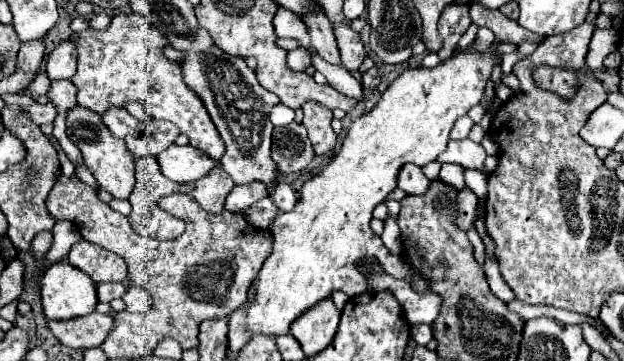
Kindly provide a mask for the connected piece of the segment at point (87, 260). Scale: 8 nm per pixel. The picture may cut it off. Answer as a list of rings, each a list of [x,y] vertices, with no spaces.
[[[86,240],[72,246],[68,262],[78,270],[86,272],[96,284],[98,282],[124,282],[128,276],[128,266],[114,252],[106,252]]]

